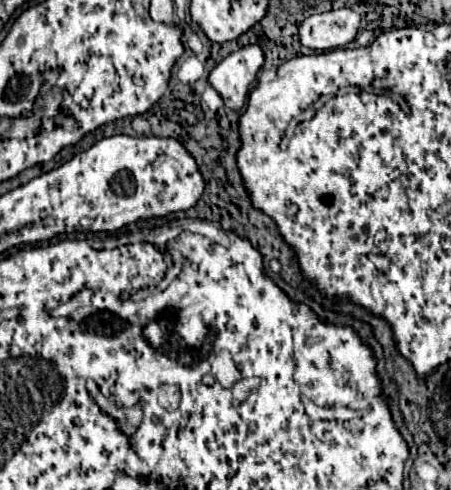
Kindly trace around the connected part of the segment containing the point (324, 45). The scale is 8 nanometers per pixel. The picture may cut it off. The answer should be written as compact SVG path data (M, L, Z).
M335 9L307 17L299 27L301 43L315 51L337 49L355 39L361 15L351 9Z

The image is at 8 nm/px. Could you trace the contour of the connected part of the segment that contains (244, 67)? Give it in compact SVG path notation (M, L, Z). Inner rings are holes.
M245 45L227 55L211 73L209 83L221 95L229 109L239 111L245 105L247 93L259 67L263 65L263 51L259 45Z

